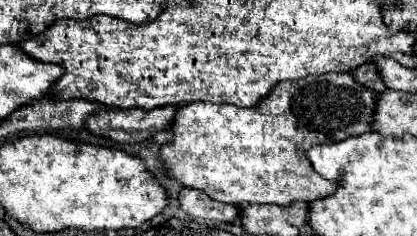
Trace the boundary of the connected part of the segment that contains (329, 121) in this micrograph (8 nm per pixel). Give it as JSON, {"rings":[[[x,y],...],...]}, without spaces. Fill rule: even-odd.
{"rings":[[[332,72],[322,76],[306,76],[296,82],[278,82],[272,88],[272,94],[264,96],[252,108],[238,108],[232,104],[212,104],[212,102],[196,102],[188,106],[176,108],[172,120],[174,140],[160,148],[160,158],[166,166],[166,176],[182,182],[188,188],[202,190],[212,200],[244,206],[244,204],[276,204],[288,206],[296,200],[312,202],[320,200],[334,192],[336,184],[316,176],[310,166],[306,152],[314,144],[326,144],[336,140],[346,140],[350,136],[358,136],[370,132],[374,104],[378,94],[366,90],[356,84],[352,74],[348,72]]]}

